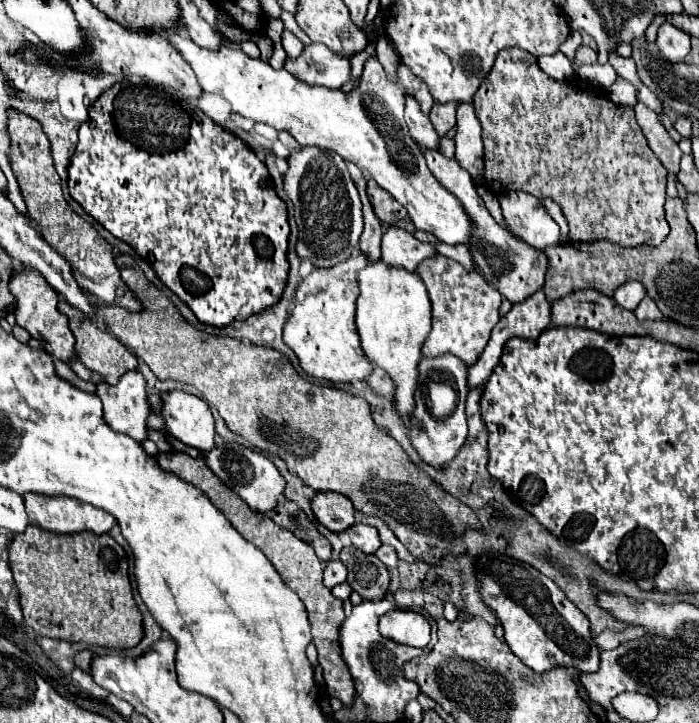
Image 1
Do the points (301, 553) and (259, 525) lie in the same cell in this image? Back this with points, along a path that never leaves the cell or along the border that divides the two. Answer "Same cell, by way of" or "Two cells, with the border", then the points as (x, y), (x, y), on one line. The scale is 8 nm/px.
Same cell, by way of (278, 542)

